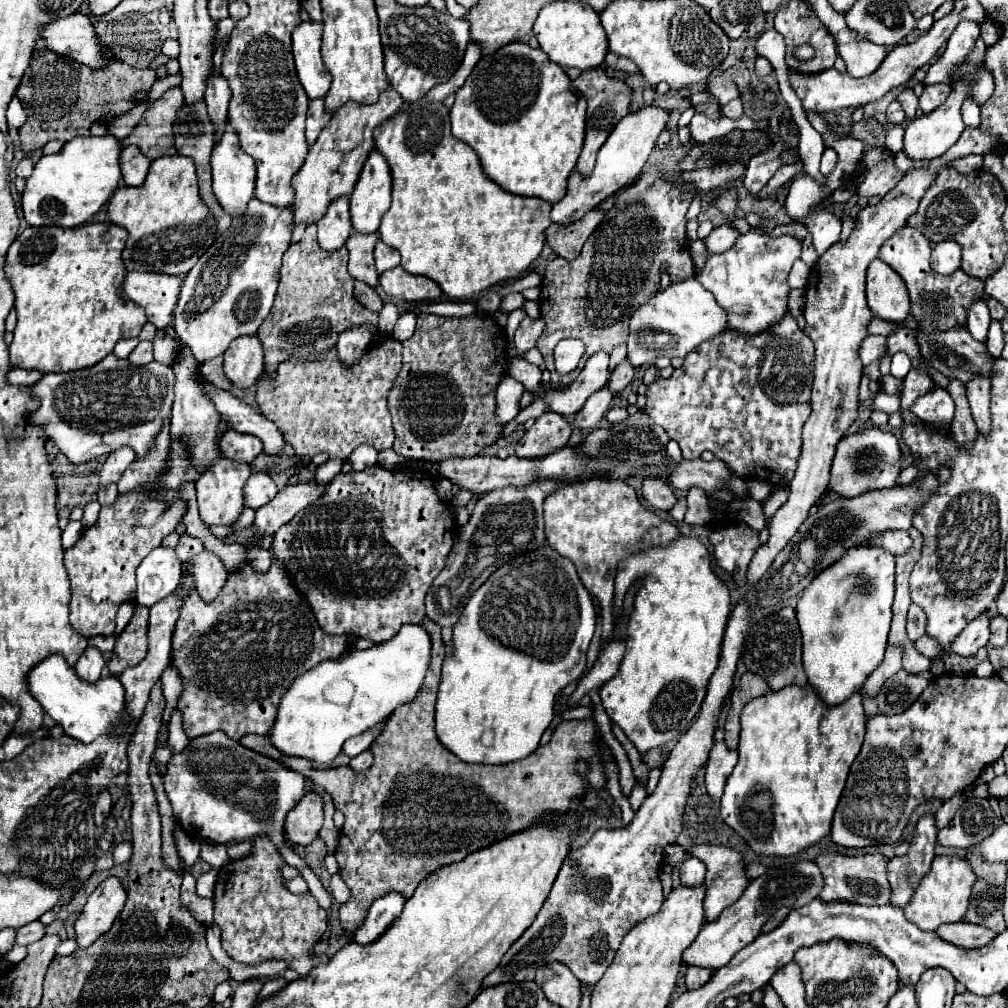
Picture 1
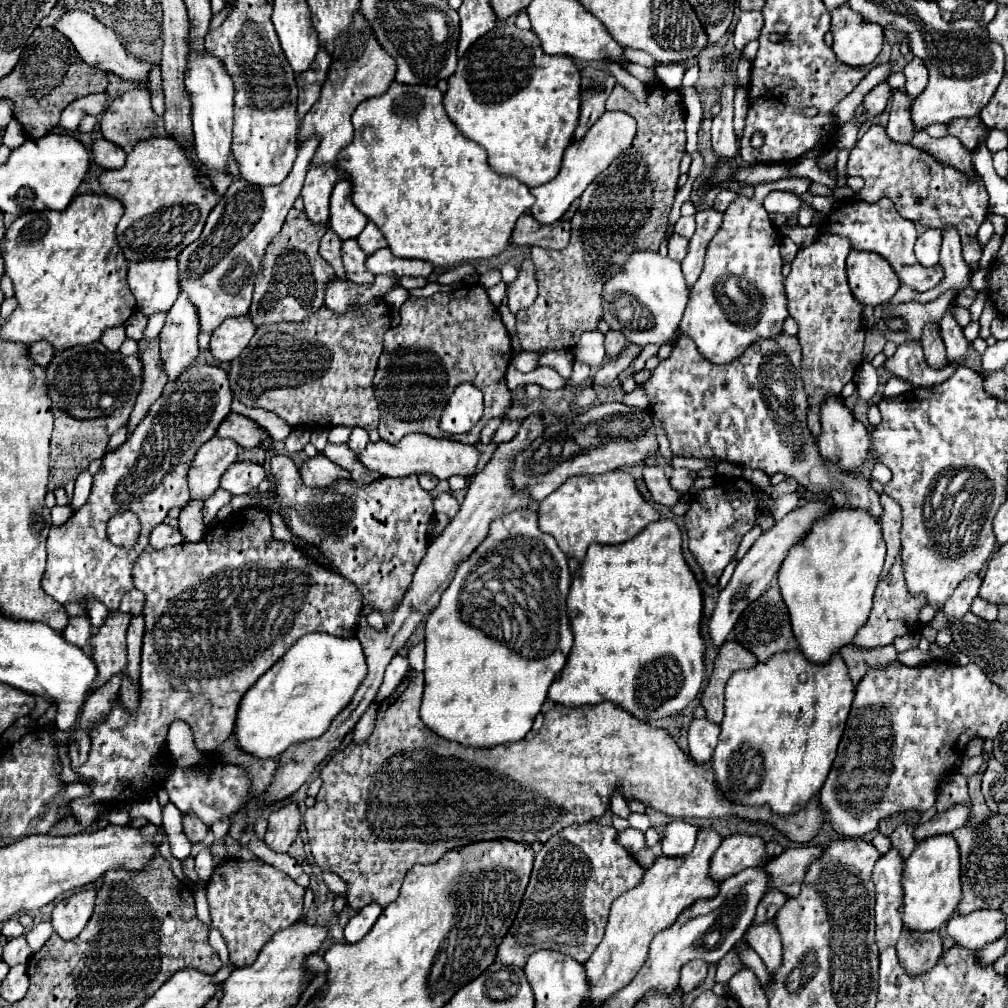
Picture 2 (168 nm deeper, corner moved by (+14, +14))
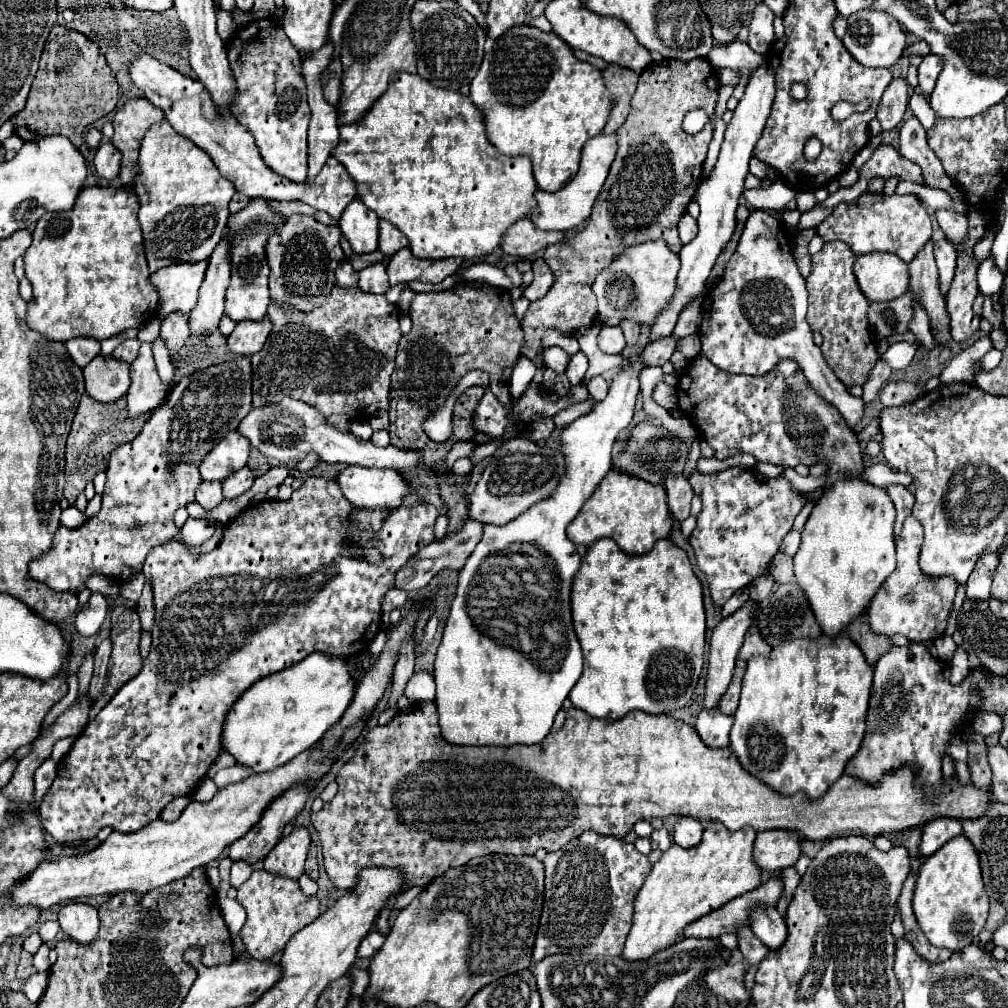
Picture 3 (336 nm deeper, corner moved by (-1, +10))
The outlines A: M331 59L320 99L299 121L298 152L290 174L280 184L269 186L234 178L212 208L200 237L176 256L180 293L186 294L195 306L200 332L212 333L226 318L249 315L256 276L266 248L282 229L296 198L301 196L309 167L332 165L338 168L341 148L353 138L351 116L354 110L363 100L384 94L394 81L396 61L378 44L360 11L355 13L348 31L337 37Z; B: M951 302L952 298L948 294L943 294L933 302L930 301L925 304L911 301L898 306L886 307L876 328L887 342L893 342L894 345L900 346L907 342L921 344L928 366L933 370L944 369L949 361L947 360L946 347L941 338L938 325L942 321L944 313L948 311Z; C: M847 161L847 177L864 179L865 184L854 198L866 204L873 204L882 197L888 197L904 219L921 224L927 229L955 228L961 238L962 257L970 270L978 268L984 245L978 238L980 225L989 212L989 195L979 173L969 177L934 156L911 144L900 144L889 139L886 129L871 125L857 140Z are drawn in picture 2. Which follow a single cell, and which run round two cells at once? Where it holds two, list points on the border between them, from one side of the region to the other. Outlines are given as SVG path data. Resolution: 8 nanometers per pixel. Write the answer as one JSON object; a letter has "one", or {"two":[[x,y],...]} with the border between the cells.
{"A":{"two":[[298,146],[305,139],[313,136],[318,138],[314,154],[308,164],[309,166]]},"B":{"two":[[937,326],[934,323],[929,323],[922,330],[921,343]]},"C":"one"}

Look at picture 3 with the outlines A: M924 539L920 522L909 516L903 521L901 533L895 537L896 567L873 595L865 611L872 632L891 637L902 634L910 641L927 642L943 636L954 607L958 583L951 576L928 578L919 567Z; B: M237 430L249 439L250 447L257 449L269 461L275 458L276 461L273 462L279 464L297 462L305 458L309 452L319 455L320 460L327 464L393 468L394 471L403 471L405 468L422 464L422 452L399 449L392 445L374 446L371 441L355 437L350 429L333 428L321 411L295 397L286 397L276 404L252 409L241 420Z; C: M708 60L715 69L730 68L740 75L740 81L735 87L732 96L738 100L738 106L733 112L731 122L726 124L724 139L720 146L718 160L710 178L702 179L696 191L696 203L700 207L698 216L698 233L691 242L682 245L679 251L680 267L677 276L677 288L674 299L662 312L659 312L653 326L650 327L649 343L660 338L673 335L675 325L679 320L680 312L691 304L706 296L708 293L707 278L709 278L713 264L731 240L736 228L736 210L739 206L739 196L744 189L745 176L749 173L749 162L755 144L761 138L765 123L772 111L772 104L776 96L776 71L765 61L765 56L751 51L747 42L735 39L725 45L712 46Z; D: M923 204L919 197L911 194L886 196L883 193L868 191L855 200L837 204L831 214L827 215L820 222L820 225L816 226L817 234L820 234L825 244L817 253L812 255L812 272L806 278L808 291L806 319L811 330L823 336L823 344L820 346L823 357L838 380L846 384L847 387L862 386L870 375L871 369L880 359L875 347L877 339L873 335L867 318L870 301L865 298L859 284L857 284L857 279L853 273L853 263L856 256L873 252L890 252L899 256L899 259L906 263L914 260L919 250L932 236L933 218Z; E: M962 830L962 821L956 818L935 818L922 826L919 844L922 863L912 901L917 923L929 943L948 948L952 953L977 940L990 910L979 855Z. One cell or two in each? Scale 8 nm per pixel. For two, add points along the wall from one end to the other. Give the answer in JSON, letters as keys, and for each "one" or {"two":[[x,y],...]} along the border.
{"A":"one","B":"one","C":{"two":[[764,61],[747,76],[744,92],[739,100]]},"D":{"two":[[825,242],[831,240],[842,241],[856,255]]},"E":{"two":[[961,834],[952,837],[922,860]]}}

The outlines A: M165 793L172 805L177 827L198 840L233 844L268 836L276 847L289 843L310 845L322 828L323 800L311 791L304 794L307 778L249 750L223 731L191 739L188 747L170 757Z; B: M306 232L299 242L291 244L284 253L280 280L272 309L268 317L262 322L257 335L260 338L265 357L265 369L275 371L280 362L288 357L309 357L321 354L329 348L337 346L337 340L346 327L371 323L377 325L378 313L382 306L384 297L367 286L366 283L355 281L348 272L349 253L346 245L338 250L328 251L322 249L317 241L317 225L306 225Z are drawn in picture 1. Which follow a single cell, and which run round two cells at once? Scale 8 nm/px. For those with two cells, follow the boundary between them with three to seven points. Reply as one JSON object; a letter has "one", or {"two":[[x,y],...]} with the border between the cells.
{"A":{"two":[[305,794],[285,815],[282,836],[286,842]]},"B":{"two":[[355,281],[352,290],[354,297],[365,307],[377,313]]}}

